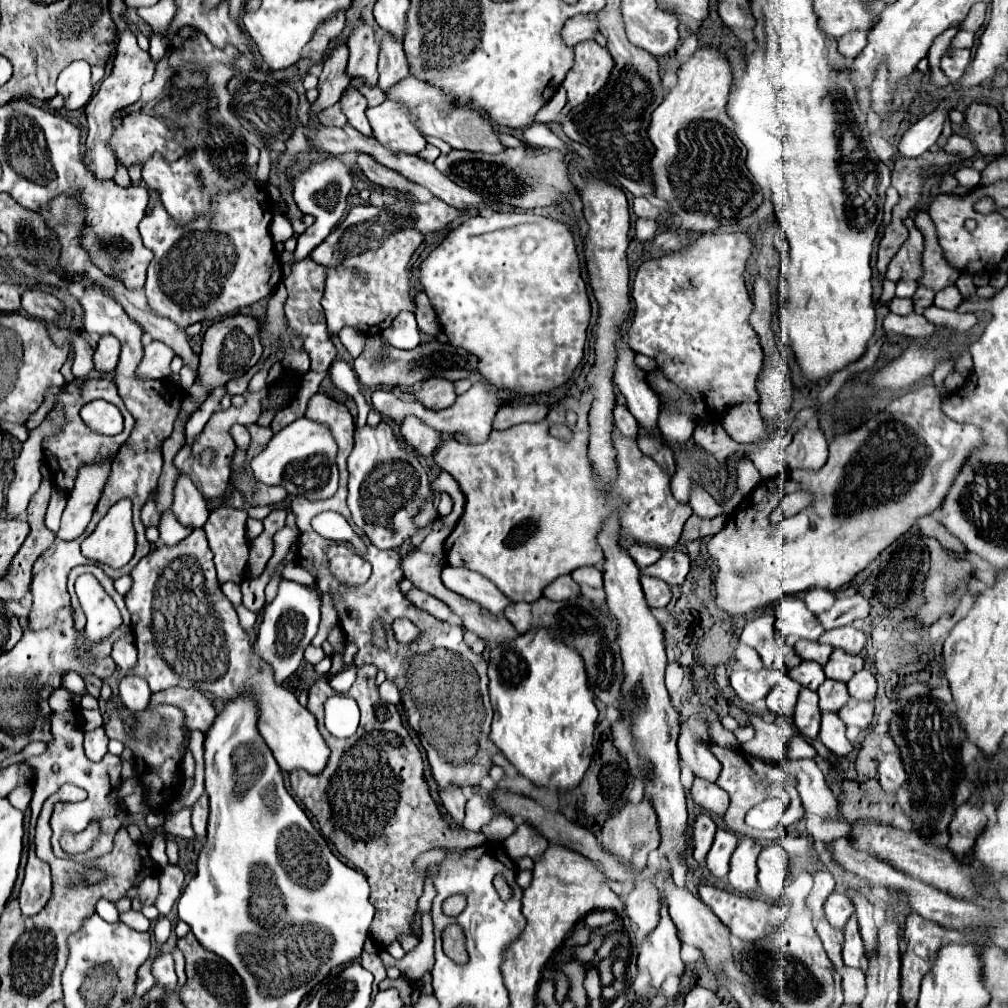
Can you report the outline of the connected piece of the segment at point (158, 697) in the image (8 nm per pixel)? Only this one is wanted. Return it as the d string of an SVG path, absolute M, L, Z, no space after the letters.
M173 687L173 689L167 689L167 691L153 693L151 701L149 701L149 709L153 709L153 705L157 707L157 705L163 705L163 703L175 705L185 713L185 729L187 731L199 729L199 731L205 733L217 717L213 703L199 689Z

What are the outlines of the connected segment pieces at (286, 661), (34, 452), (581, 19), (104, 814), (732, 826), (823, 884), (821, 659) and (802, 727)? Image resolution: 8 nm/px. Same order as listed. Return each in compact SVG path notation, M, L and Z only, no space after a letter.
M281 579L277 597L263 607L263 621L259 625L257 641L253 643L253 653L273 669L273 677L279 685L301 665L303 651L307 649L319 627L319 609L321 593L317 589L309 589L287 579Z
M55 407L49 411L49 415L43 419L43 423L29 431L27 441L23 443L21 455L15 459L15 479L9 485L7 497L5 497L5 513L7 517L21 519L25 517L27 505L33 497L33 493L39 489L42 475L39 473L39 465L43 459L43 441L51 435L55 435L65 425L65 413L61 407Z
M593 13L589 15L577 15L565 21L563 29L561 29L561 39L565 41L565 45L573 47L581 41L593 39L593 33L599 29L597 25L597 17Z
M73 707L65 713L53 713L51 717L51 733L53 733L53 741L47 743L47 751L39 757L31 757L27 761L27 765L33 767L35 771L35 777L33 777L33 799L31 799L31 827L29 827L29 833L33 837L35 833L35 823L37 823L37 817L39 817L39 811L41 811L41 805L45 803L45 799L49 795L53 795L63 783L73 783L77 787L83 787L89 795L85 801L79 801L79 803L57 803L55 805L55 811L53 811L53 817L51 817L51 831L53 831L53 837L51 837L51 845L53 845L53 853L57 857L71 857L67 855L61 845L59 845L59 837L63 833L63 829L69 829L69 831L83 831L89 823L93 821L99 821L99 837L93 841L91 849L87 853L81 853L77 855L77 859L95 859L95 857L101 857L105 853L109 853L109 849L113 849L113 837L117 833L117 829L125 823L127 819L127 813L119 807L119 801L113 799L113 787L111 787L111 777L109 777L109 769L111 765L121 765L119 757L105 757L103 761L99 763L93 763L85 757L85 751L83 751L83 733L81 733L81 727L77 727L77 713L79 709Z
M711 743L709 749L711 749L711 753L719 759L719 763L723 765L723 771L721 771L721 783L719 783L719 785L721 785L721 789L725 789L725 791L729 793L729 797L731 797L729 809L727 809L727 813L725 813L725 817L723 817L725 823L727 823L727 827L729 827L729 831L733 831L733 833L737 833L737 835L743 835L743 837L749 835L749 837L753 837L753 839L757 841L763 841L763 839L775 839L775 833L759 831L759 829L747 827L747 825L745 825L745 815L747 815L747 811L749 811L753 805L757 805L757 803L763 801L763 799L781 799L781 801L787 801L787 805L793 803L795 799L799 799L799 803L801 803L801 798L796 790L796 781L794 777L786 774L777 764L765 763L763 759L745 753L741 747L737 747L737 749L727 749L727 747L719 747L717 743Z
M823 869L813 875L813 881L815 881L815 885L807 897L807 907L813 915L813 919L819 921L819 919L823 919L823 903L835 889L835 879L827 869Z
M805 639L797 641L793 649L795 649L795 653L801 659L805 659L805 661L817 661L819 665L825 665L829 661L829 655L833 653L833 647L821 645L817 641L805 641Z
M801 689L799 703L795 709L795 725L805 739L815 739L819 735L819 697L815 691Z

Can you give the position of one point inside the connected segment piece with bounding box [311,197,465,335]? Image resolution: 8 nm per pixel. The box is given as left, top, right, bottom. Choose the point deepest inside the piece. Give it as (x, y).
(370, 239)

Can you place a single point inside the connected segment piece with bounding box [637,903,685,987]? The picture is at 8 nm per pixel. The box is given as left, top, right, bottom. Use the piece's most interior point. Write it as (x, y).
(659, 953)

